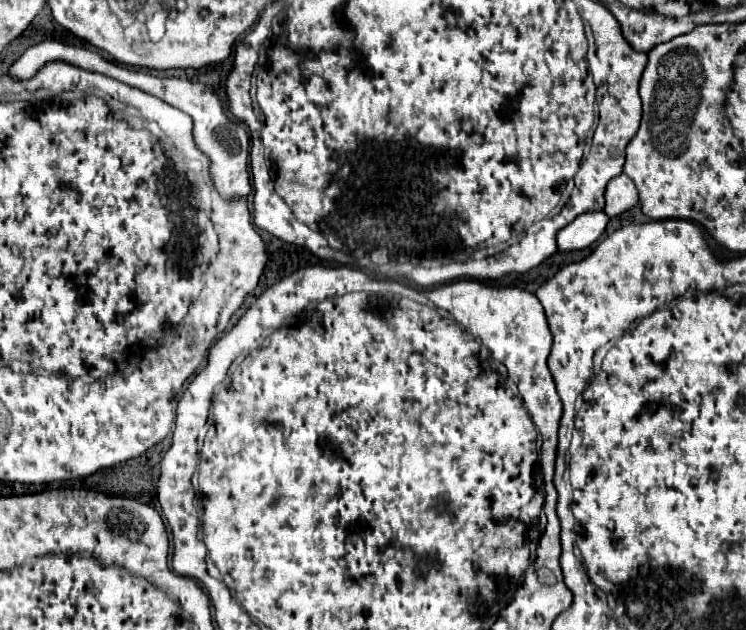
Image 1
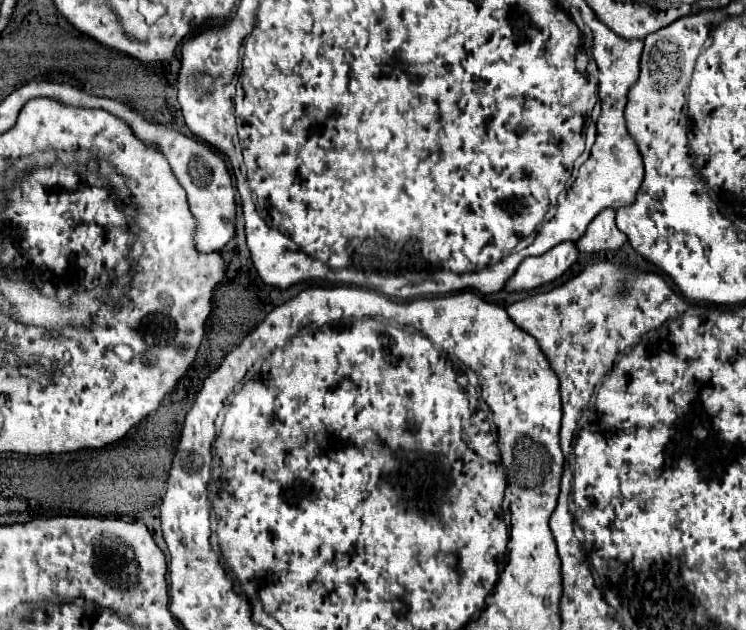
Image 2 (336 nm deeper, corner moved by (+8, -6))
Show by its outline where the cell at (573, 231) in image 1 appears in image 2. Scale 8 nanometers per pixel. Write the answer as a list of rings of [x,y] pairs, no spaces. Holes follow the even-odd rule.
[[[564,242],[564,246],[552,248],[548,254],[526,258],[512,274],[510,282],[506,282],[504,290],[524,292],[524,290],[534,290],[542,284],[548,284],[558,276],[562,276],[574,264],[576,256],[578,256],[576,246],[570,242]]]

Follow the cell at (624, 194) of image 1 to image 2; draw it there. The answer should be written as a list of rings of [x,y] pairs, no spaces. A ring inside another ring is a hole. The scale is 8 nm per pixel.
[[[604,210],[598,218],[588,226],[586,234],[576,242],[578,252],[596,254],[604,250],[620,250],[626,244],[626,236],[616,228],[616,212]]]

